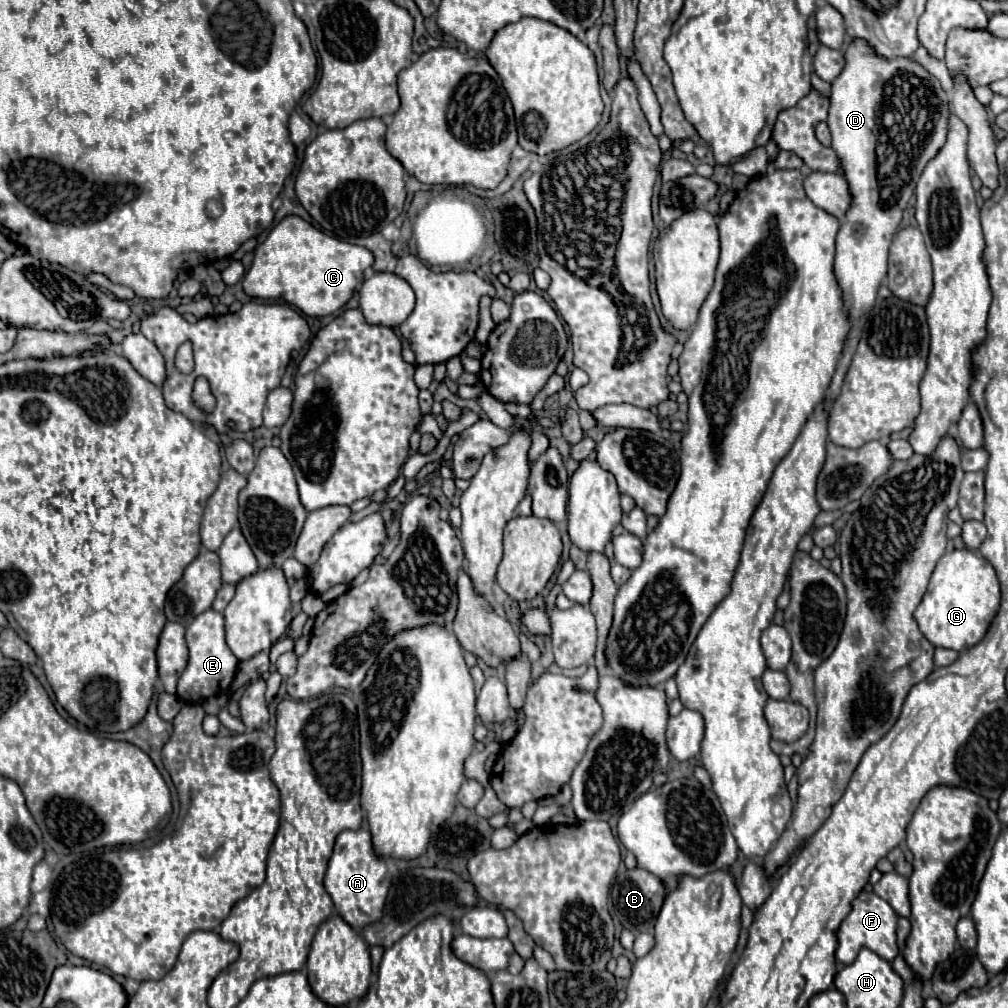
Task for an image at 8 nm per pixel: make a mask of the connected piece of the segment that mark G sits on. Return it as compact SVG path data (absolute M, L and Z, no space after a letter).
M954 549L940 557L930 577L926 595L914 611L914 619L918 621L922 635L934 647L964 651L984 637L998 607L1000 585L994 567L982 557L980 551Z

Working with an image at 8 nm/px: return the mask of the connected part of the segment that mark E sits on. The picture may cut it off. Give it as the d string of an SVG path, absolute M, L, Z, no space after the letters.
M208 609L200 613L188 627L186 627L186 645L188 645L188 665L178 679L178 697L186 703L202 703L204 699L224 693L238 669L238 659L228 649L224 639L224 615Z

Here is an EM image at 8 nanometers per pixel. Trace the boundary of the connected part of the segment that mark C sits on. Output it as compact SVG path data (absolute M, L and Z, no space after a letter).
M298 215L284 217L266 237L262 245L254 251L252 267L242 279L244 293L260 299L282 299L310 317L322 317L342 309L352 297L358 281L362 279L362 269L374 263L374 255L352 243L338 241L324 235L314 225Z

